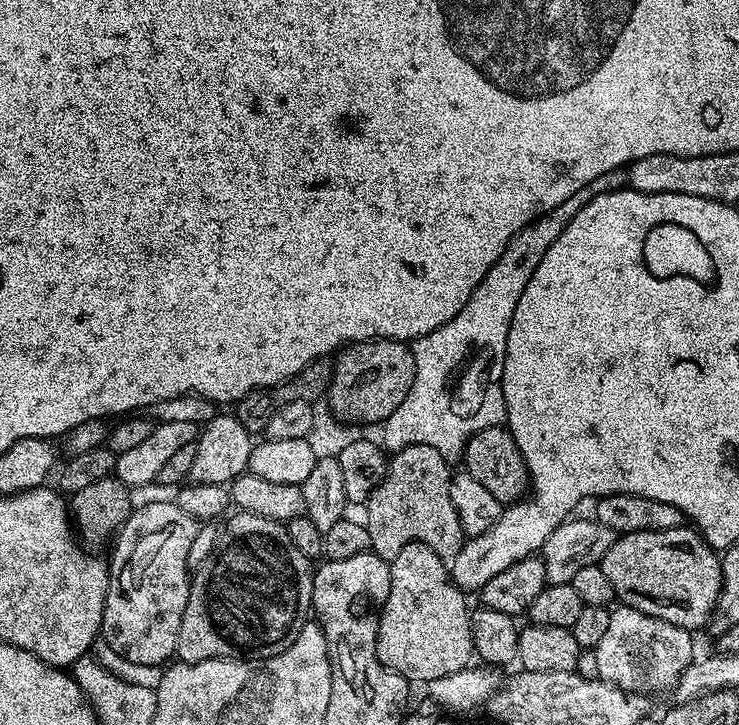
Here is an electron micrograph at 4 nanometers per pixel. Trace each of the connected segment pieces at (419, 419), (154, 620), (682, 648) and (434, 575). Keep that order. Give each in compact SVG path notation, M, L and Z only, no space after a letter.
M617 170L594 178L590 186L582 186L578 194L566 198L554 210L532 220L518 234L510 238L506 250L490 266L482 282L470 294L470 302L450 318L438 330L411 341L414 354L414 382L398 410L383 421L382 444L389 453L395 454L411 444L434 446L445 458L459 457L468 440L487 428L505 423L504 395L502 394L502 370L506 358L506 338L510 334L510 322L514 318L514 306L526 290L526 282L534 278L538 262L546 258L546 250L554 246L558 234L570 226L570 218L586 206L598 194L616 192L625 187L626 176Z
M168 499L139 505L116 533L100 636L129 662L164 666L175 657L178 630L182 630L182 614L192 589L188 559L197 527L198 521Z
M613 607L610 611L610 626L606 629L606 635L603 636L602 642L598 642L598 646L594 649L598 658L599 679L618 686L623 692L653 694L652 692L665 691L664 693L667 693L694 659L692 636L693 633L689 629L674 626L657 616L642 614L642 610L637 608Z
M415 540L390 561L390 594L386 594L384 609L380 611L378 634L376 635L376 653L390 670L402 674L410 682L427 682L434 678L446 678L458 670L473 663L472 650L472 612L464 601L465 593L450 579L450 568L445 557L434 554L430 546Z

